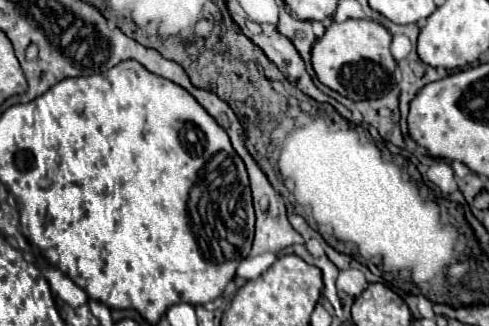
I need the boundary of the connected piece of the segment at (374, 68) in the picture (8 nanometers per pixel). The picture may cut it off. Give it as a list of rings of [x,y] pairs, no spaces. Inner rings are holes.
[[[363,18],[363,20],[345,20],[345,22],[331,22],[331,26],[327,28],[325,36],[319,38],[313,46],[313,70],[319,78],[321,84],[329,86],[331,90],[339,92],[341,96],[349,98],[349,100],[373,100],[373,98],[381,98],[385,96],[393,86],[395,86],[395,68],[397,62],[391,56],[391,40],[393,36],[389,34],[389,30],[385,26],[381,26],[375,20]]]

